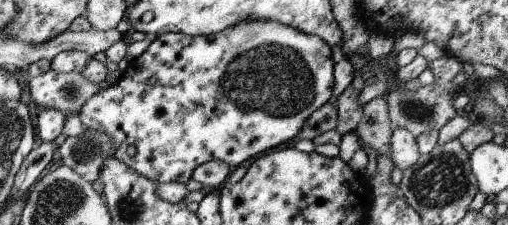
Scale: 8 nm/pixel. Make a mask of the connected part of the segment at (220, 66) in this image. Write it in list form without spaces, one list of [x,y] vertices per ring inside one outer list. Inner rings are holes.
[[[259,20],[241,22],[241,24],[235,24],[233,28],[227,28],[208,36],[168,33],[155,37],[139,57],[127,64],[114,84],[105,90],[97,90],[93,96],[89,96],[89,100],[85,100],[85,104],[81,106],[77,115],[83,130],[105,132],[105,136],[109,136],[109,140],[113,142],[111,146],[115,148],[113,157],[125,164],[125,167],[131,168],[137,175],[157,183],[179,182],[179,184],[186,184],[191,179],[193,170],[202,163],[219,160],[225,162],[229,168],[233,168],[257,158],[257,154],[261,155],[262,152],[267,153],[267,150],[271,150],[271,148],[277,148],[279,144],[290,145],[292,139],[299,134],[303,122],[309,119],[309,114],[315,112],[331,98],[334,82],[333,64],[330,47],[321,38],[303,34],[295,28],[281,26],[274,22],[259,22]]]

